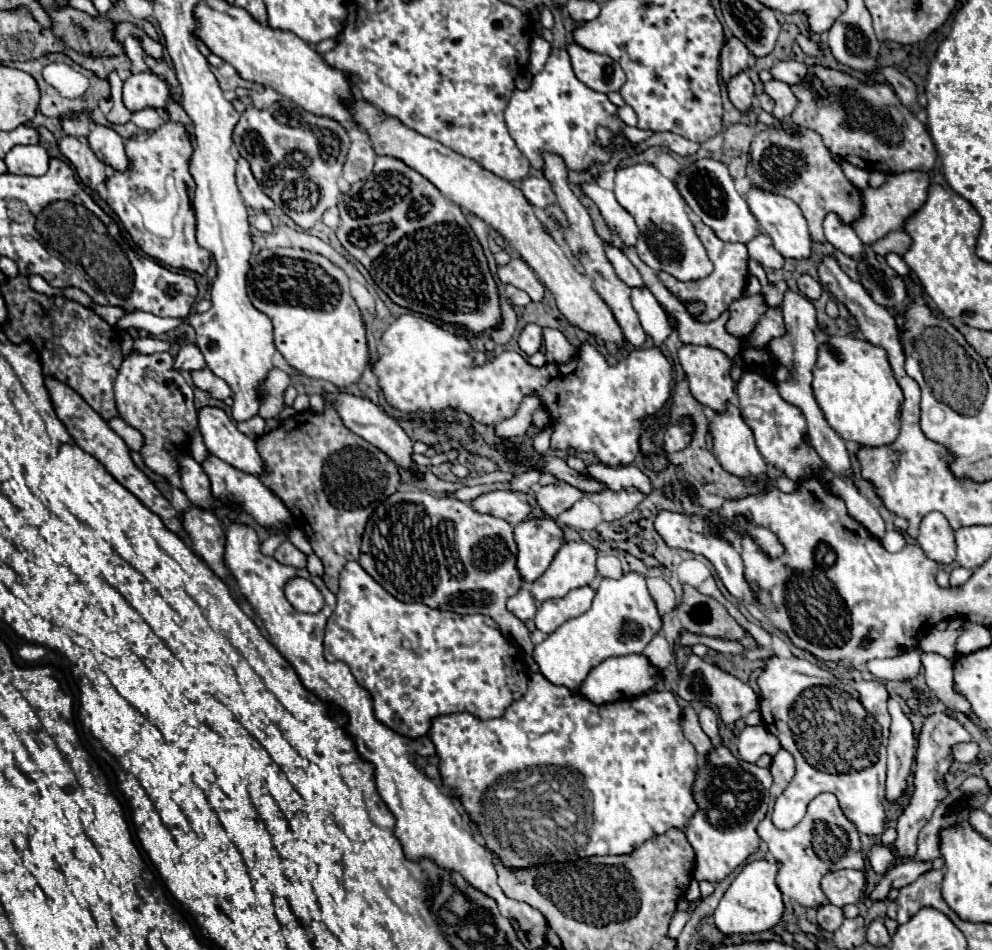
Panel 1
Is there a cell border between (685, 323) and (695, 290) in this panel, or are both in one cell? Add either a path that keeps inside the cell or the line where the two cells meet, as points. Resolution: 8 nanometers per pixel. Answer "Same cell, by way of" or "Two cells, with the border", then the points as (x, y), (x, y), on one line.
Two cells, with the border (657, 272), (658, 279), (668, 288), (668, 291), (670, 291), (670, 293), (674, 295), (676, 299), (679, 299), (683, 304), (685, 304)

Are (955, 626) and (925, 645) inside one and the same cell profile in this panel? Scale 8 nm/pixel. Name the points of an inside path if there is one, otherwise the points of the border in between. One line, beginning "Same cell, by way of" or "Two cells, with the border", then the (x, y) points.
Same cell, by way of (950, 628), (942, 639)

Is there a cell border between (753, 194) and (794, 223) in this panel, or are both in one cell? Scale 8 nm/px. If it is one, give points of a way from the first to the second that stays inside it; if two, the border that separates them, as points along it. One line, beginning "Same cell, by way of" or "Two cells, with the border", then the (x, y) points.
Same cell, by way of (779, 212)

